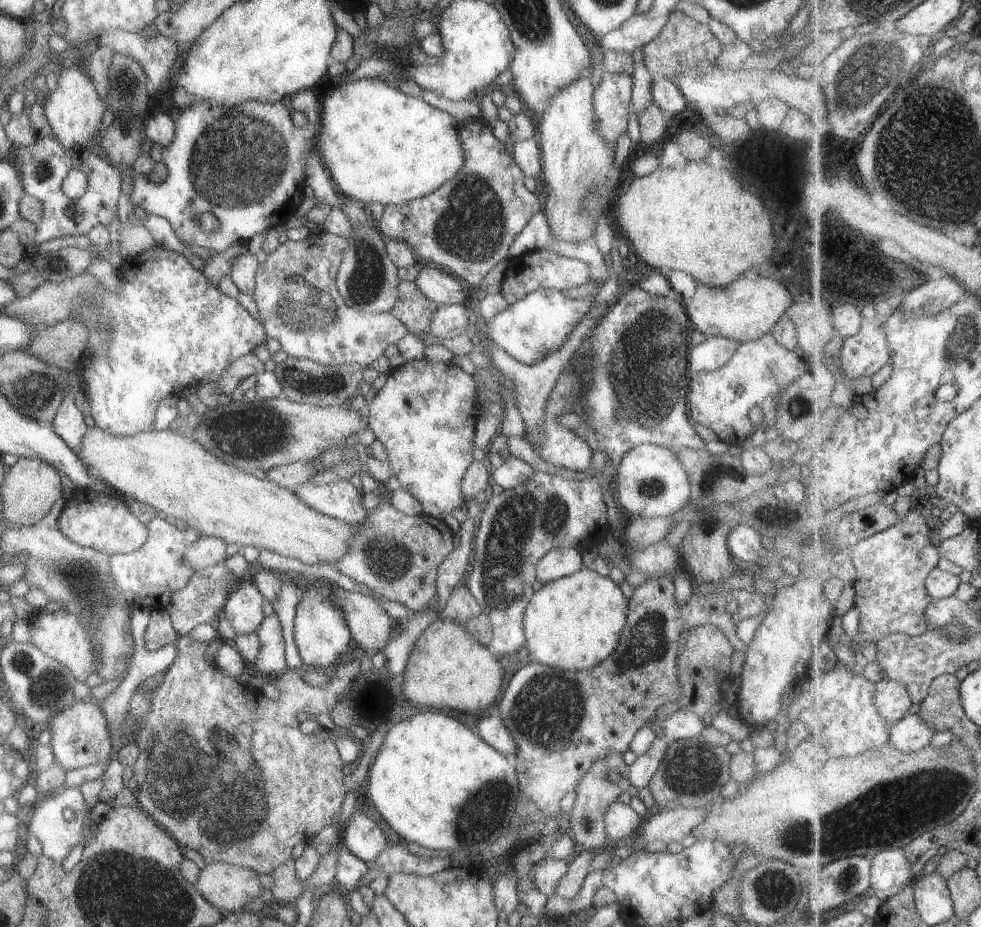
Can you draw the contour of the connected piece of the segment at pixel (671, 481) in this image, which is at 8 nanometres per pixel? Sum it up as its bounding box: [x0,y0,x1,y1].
[611,443,690,518]

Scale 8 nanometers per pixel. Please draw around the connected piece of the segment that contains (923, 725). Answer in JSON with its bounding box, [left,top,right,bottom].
[873,714,935,752]

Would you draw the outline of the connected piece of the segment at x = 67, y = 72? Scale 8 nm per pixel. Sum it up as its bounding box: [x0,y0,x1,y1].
[42,62,105,150]

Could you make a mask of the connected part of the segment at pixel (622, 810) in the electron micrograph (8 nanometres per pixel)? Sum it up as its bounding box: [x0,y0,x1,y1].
[603,801,643,845]

